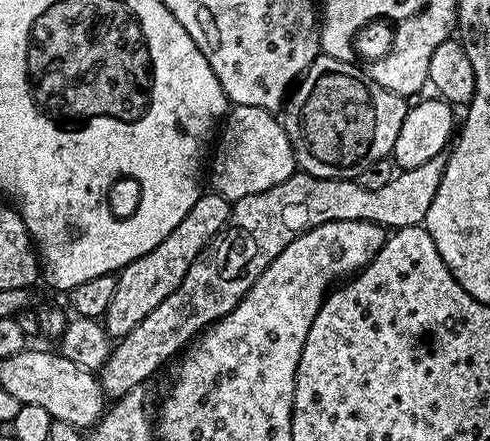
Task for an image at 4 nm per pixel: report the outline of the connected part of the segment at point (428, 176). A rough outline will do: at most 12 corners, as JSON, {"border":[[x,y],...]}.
{"border":[[446,156],[368,191],[295,173],[232,204],[99,372],[122,399],[310,227],[424,224]]}

